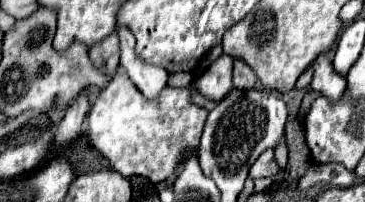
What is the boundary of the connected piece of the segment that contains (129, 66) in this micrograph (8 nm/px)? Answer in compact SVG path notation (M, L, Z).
M119 27L117 35L121 39L121 67L147 99L157 99L161 89L167 85L167 71L163 67L141 63L135 53L135 37L127 27Z

